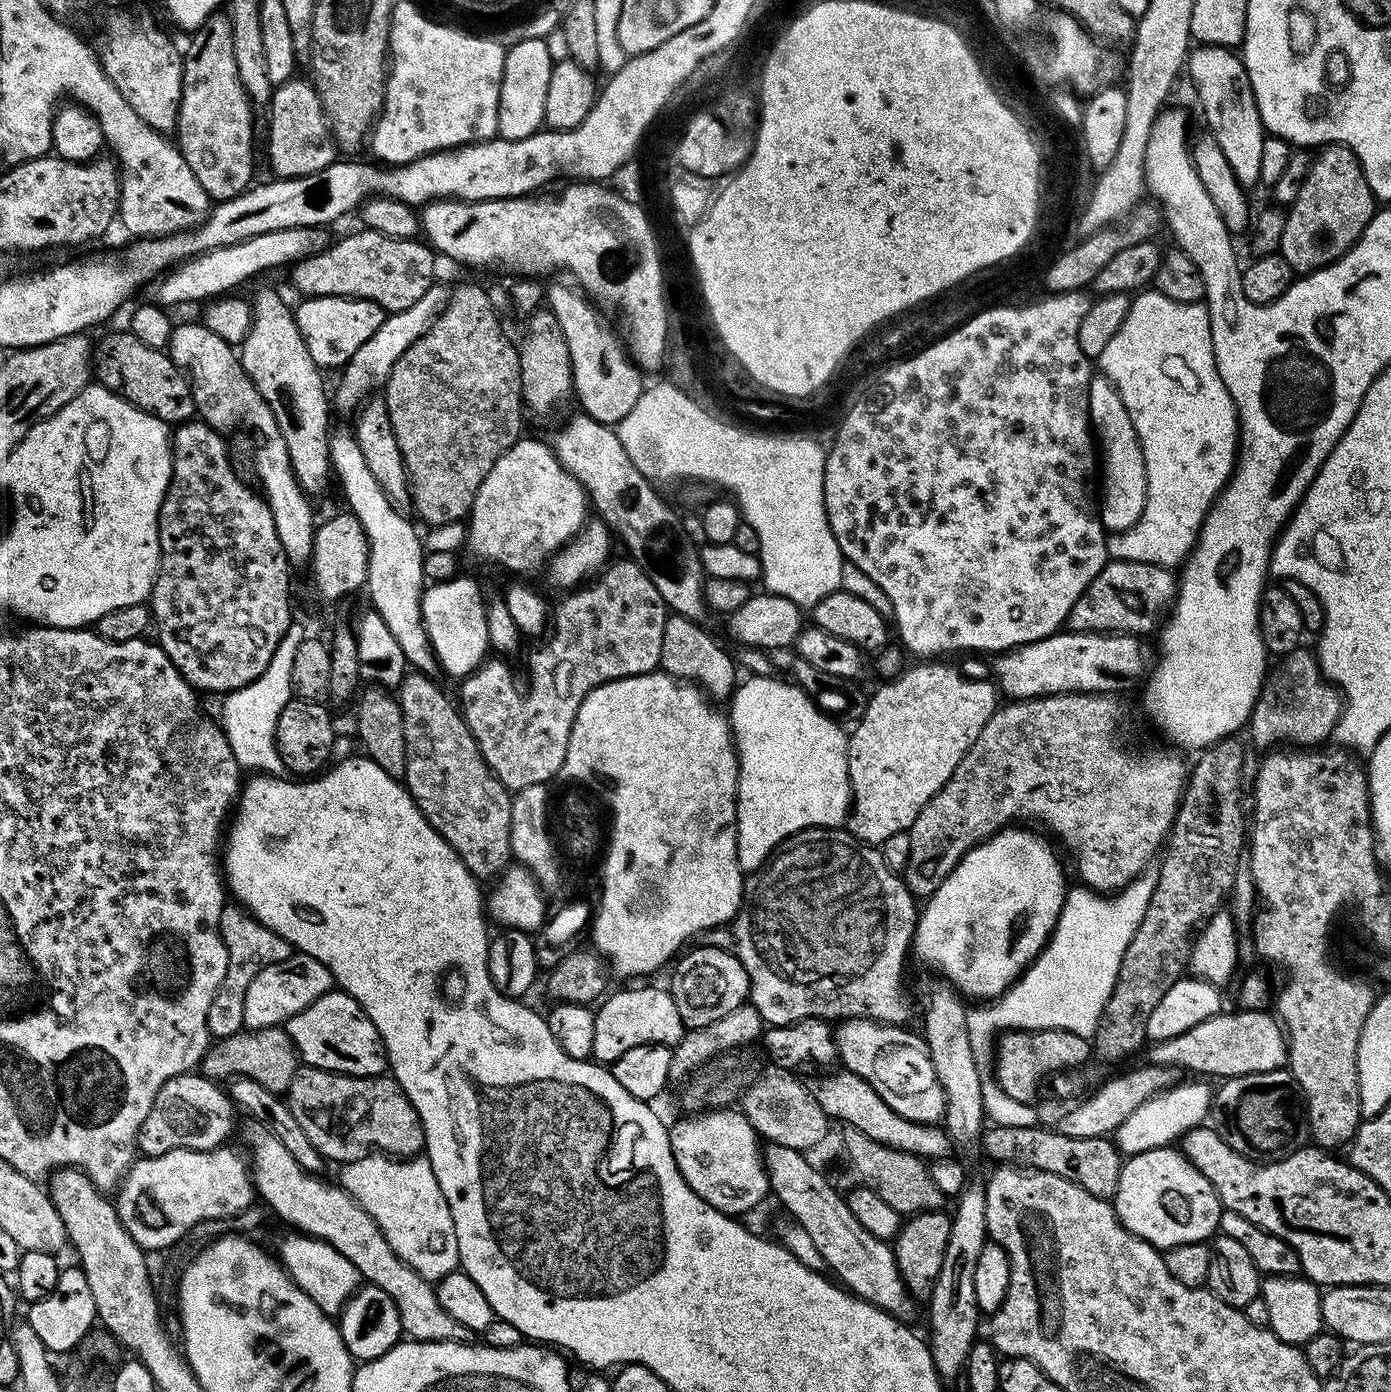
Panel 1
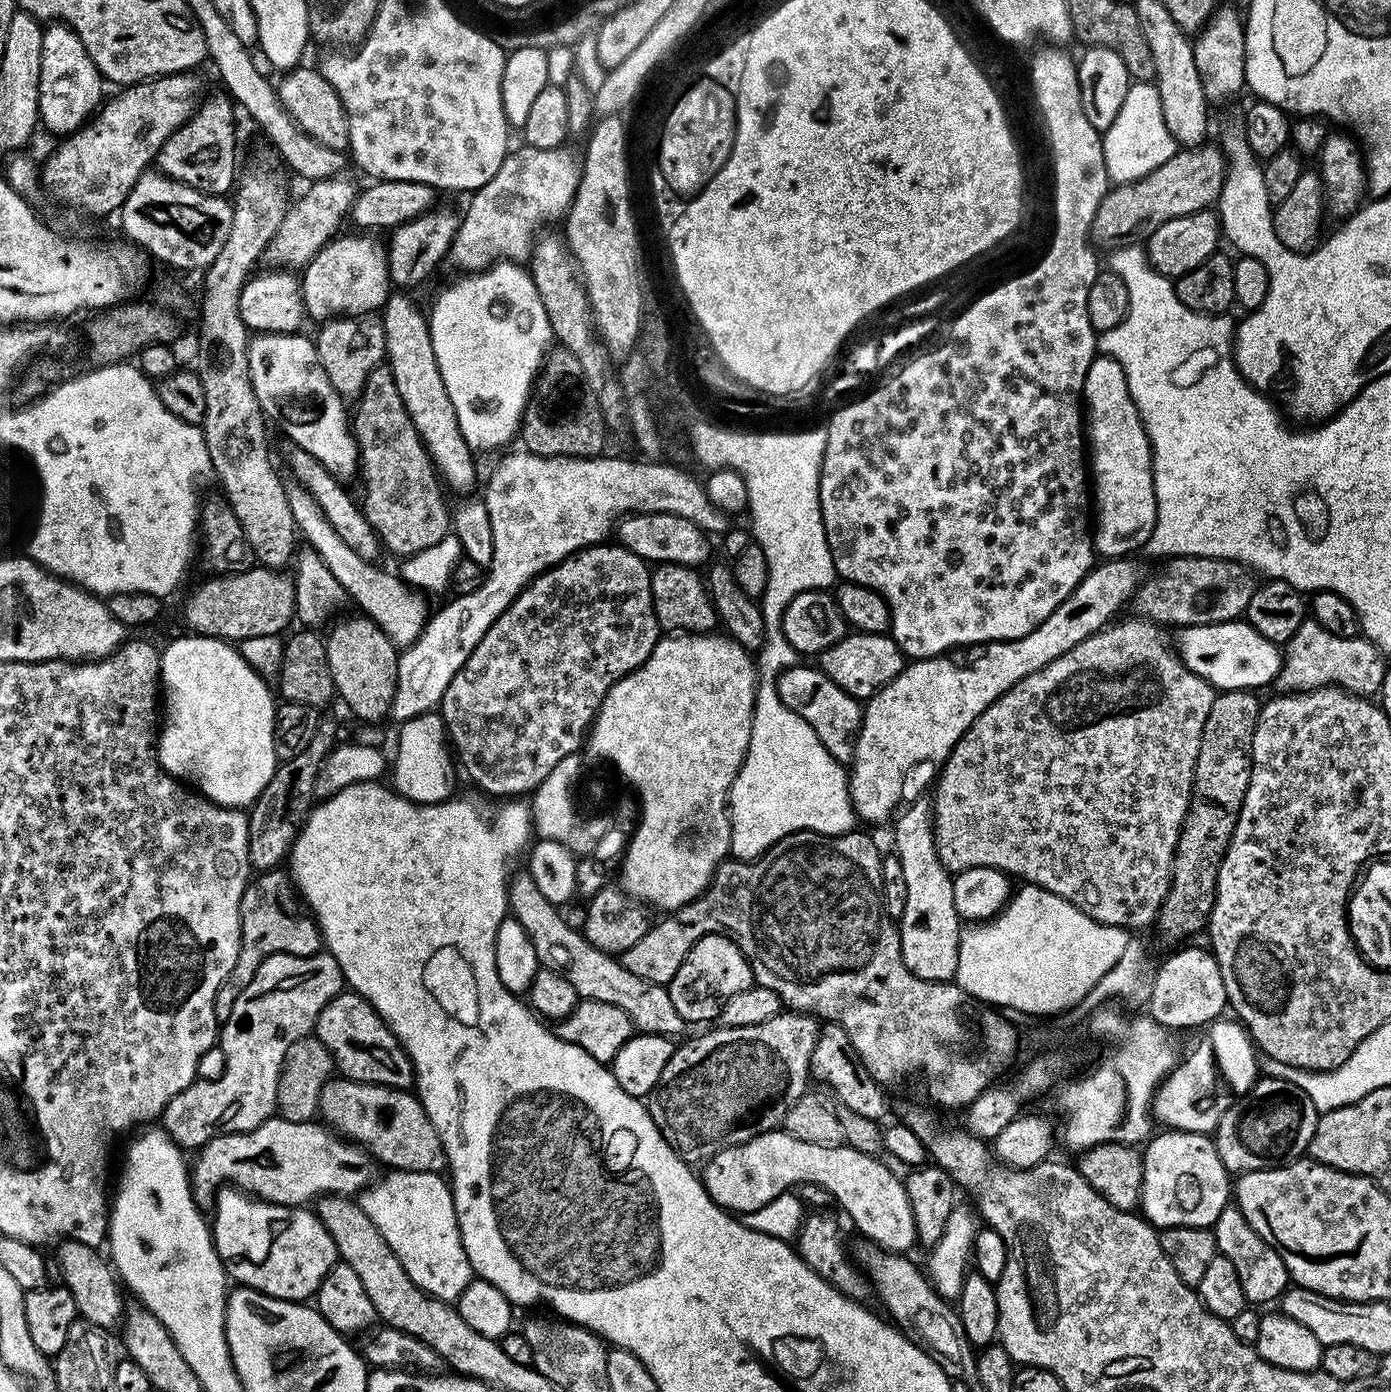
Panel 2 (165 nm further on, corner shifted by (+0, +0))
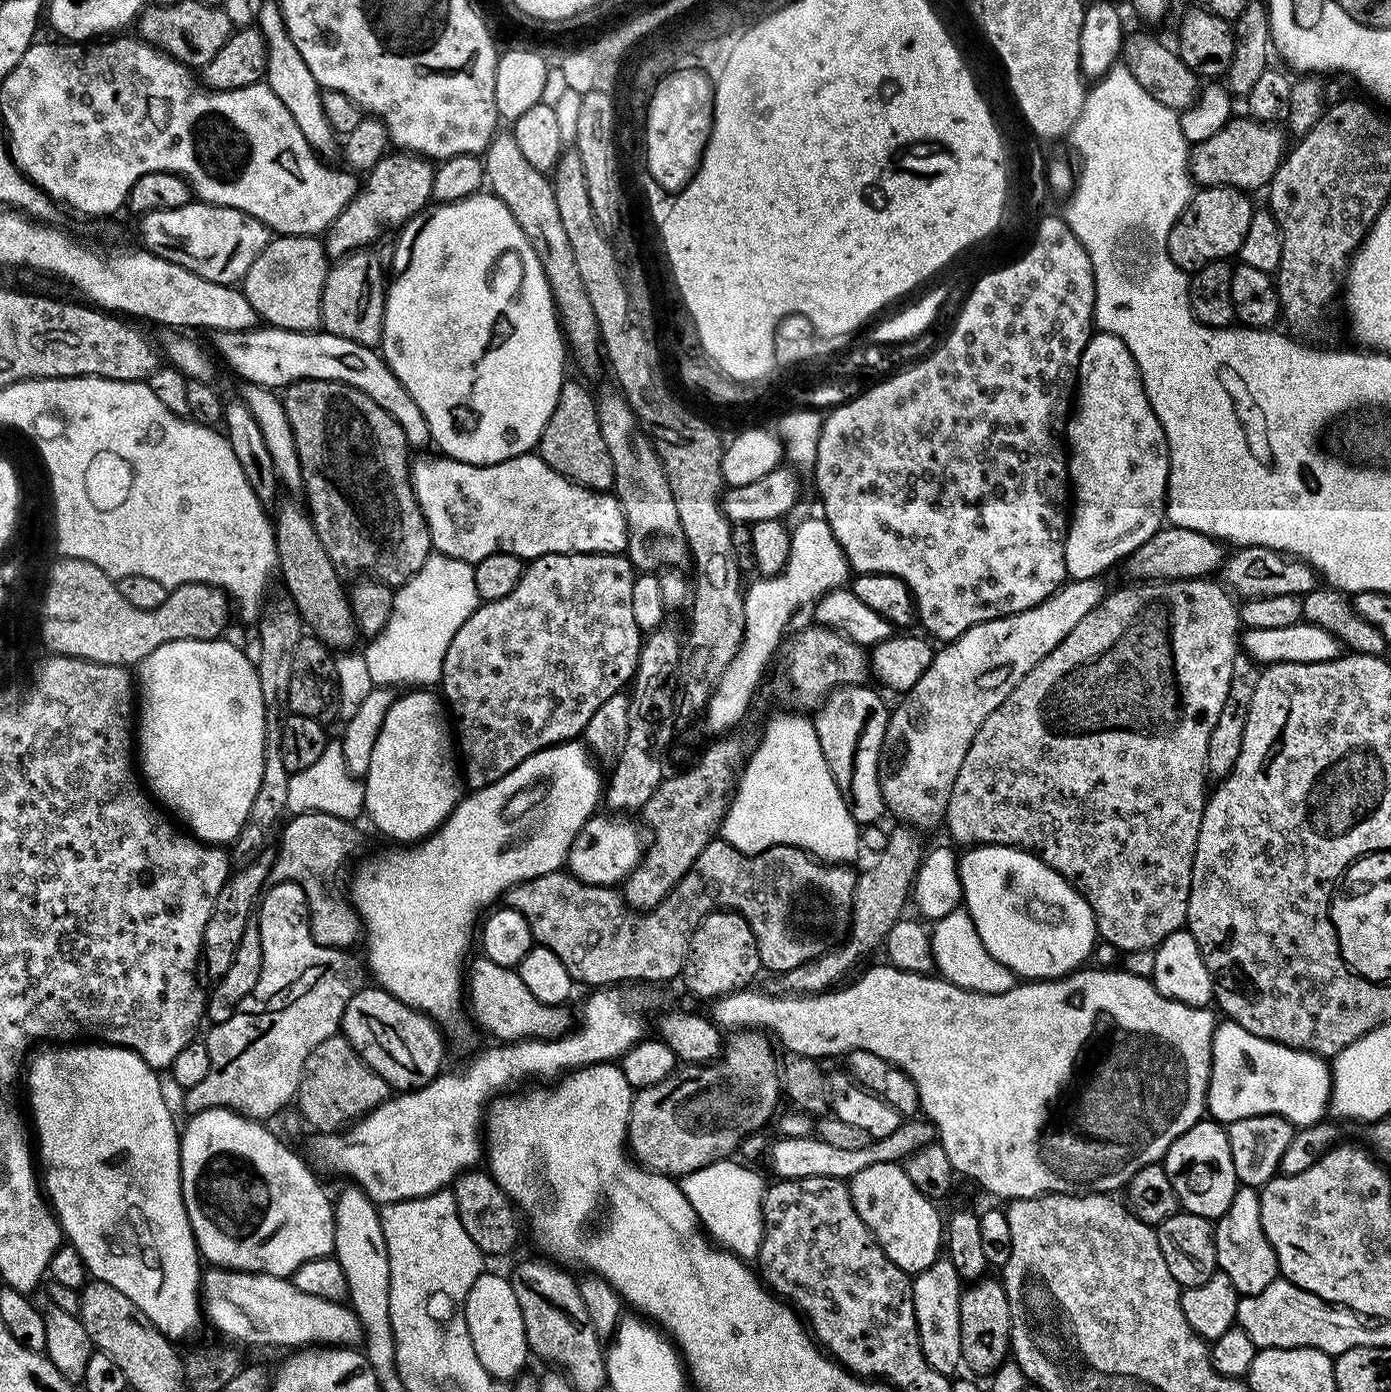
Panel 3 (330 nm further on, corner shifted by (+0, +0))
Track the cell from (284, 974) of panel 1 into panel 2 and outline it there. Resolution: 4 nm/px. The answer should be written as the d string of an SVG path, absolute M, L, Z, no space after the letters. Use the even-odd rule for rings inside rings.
M288 952L274 954L258 966L258 974L238 994L238 1002L234 1002L234 1010L230 1010L230 1018L219 1029L218 1044L228 1056L224 1064L224 1073L217 1080L197 1079L182 1094L170 1098L162 1113L162 1127L175 1144L181 1149L199 1150L210 1143L215 1136L225 1132L249 1132L262 1122L273 1119L277 1111L276 1095L280 1071L286 1058L286 1050L298 1038L309 1035L316 1027L318 1014L335 996L345 991L344 975L333 956L317 954L314 956L291 956Z

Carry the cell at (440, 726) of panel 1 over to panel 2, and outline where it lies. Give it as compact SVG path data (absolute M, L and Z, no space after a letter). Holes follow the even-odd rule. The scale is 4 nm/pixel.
M526 870L511 873L508 882L508 910L511 919L522 922L522 926L534 946L534 954L538 954L540 967L549 968L562 974L562 978L566 978L566 982L570 982L570 986L574 986L580 1000L610 1002L610 1006L618 1006L618 1010L627 1014L633 1029L640 1034L676 1038L676 1035L686 1028L685 1020L678 1014L678 1010L674 1010L674 1002L670 1002L670 994L665 985L655 984L646 978L638 978L638 974L630 974L630 970L626 970L626 966L622 966L613 953L595 948L579 927L571 928L564 921L564 916L560 913L563 911L557 905L552 904L550 898L546 898L546 894L542 894L542 890L538 890L534 878Z

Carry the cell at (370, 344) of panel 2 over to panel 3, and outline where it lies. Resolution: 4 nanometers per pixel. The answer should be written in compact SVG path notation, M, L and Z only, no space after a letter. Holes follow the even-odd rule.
M372 250L352 252L339 257L329 267L322 290L323 331L338 334L338 338L350 338L350 342L375 349L384 329L384 302L386 295L385 265Z

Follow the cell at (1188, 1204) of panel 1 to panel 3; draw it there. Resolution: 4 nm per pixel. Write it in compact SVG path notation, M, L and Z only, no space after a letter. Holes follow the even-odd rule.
M1211 1118L1199 1120L1174 1141L1162 1163L1166 1174L1170 1174L1170 1182L1174 1182L1174 1194L1178 1194L1183 1211L1219 1218L1230 1206L1238 1181L1230 1158L1227 1131L1217 1121Z

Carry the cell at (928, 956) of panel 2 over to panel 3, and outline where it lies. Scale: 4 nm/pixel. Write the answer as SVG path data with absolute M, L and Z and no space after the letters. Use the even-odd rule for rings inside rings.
M1069 579L1050 598L1030 610L1013 616L970 626L966 634L947 641L935 649L930 666L910 690L899 697L900 705L891 709L888 735L900 739L904 753L893 772L880 777L885 809L897 816L897 821L917 830L936 828L944 824L950 790L966 750L974 742L974 734L1006 702L1006 698L1098 606L1106 595L1103 579Z

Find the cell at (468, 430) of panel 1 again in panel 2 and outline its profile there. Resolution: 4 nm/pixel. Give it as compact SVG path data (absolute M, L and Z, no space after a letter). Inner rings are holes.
M388 366L370 370L355 404L356 413L355 410L351 413L350 427L356 438L356 446L360 449L358 476L359 479L364 479L365 496L362 507L370 526L374 526L374 530L380 535L381 545L387 551L389 548L399 558L407 558L434 546L434 542L442 542L442 538L450 532L450 505L444 501L445 489L441 479L423 441L416 433L414 422L403 405L402 395L398 394L395 386L394 374Z

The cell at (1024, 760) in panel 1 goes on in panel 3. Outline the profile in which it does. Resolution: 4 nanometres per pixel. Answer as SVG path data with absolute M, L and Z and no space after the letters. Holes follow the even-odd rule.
M1219 579L1198 580L1145 580L1129 583L1129 588L1109 591L1070 634L982 722L958 778L950 790L944 824L948 832L963 846L1001 844L1033 852L1040 861L1050 866L1068 881L1080 897L1088 903L1096 916L1099 939L1120 952L1151 953L1170 934L1181 931L1188 918L1188 899L1192 889L1192 867L1198 846L1200 823L1206 803L1204 776L1209 775L1206 750L1210 746L1210 733L1218 723L1218 714L1226 703L1226 690L1230 690L1230 666L1238 651L1238 637L1242 632L1240 609L1235 595Z

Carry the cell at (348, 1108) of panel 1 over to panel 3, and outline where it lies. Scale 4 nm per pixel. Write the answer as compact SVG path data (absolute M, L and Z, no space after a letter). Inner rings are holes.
M484 1170L461 1172L454 1181L454 1191L458 1214L462 1218L462 1226L466 1226L466 1234L470 1234L470 1238L474 1238L474 1246L478 1246L485 1257L500 1256L503 1252L510 1251L519 1242L520 1232L522 1236L522 1220L518 1215L518 1209L512 1203L512 1199L500 1189L498 1182L491 1174Z

